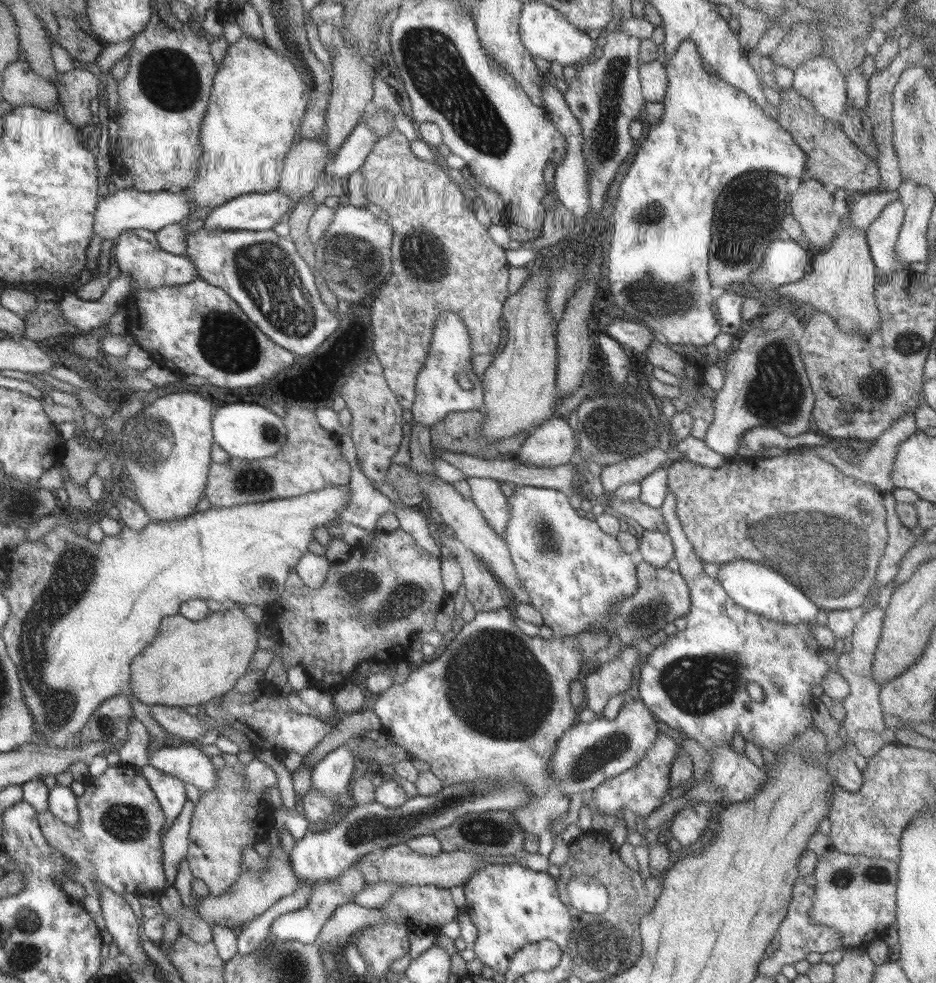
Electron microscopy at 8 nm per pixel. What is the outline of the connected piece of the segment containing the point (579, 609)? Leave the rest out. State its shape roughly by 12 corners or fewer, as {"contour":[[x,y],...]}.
{"contour":[[515,486],[501,538],[555,638],[637,588],[569,494]]}

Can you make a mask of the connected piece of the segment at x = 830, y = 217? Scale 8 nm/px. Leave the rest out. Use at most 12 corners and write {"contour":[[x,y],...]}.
{"contour":[[803,178],[789,196],[809,246],[825,250],[839,232],[833,192]]}

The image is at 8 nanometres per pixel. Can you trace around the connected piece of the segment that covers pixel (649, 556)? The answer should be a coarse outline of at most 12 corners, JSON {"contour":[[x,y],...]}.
{"contour":[[641,532],[643,562],[665,568],[675,554],[669,534]]}

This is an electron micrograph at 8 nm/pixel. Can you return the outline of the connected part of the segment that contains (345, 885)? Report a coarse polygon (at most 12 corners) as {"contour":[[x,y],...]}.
{"contour":[[347,876],[311,890],[301,910],[273,920],[267,940],[315,944],[323,924],[365,888]]}

